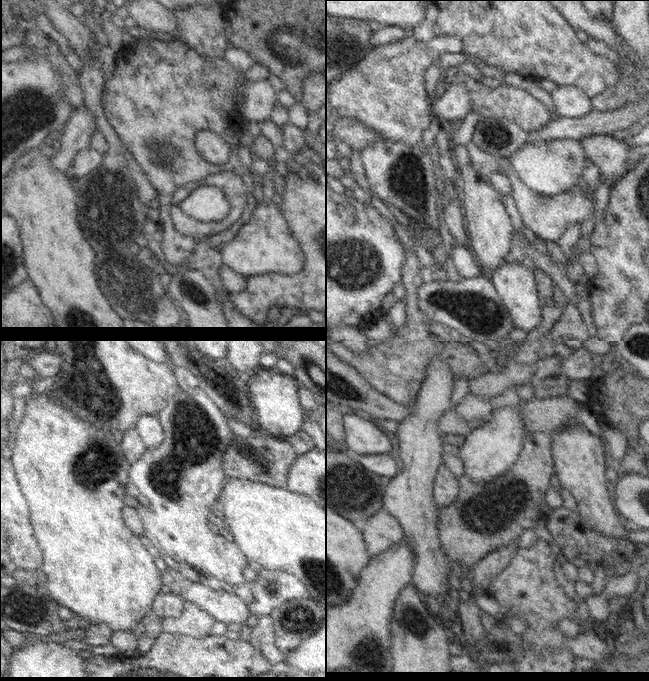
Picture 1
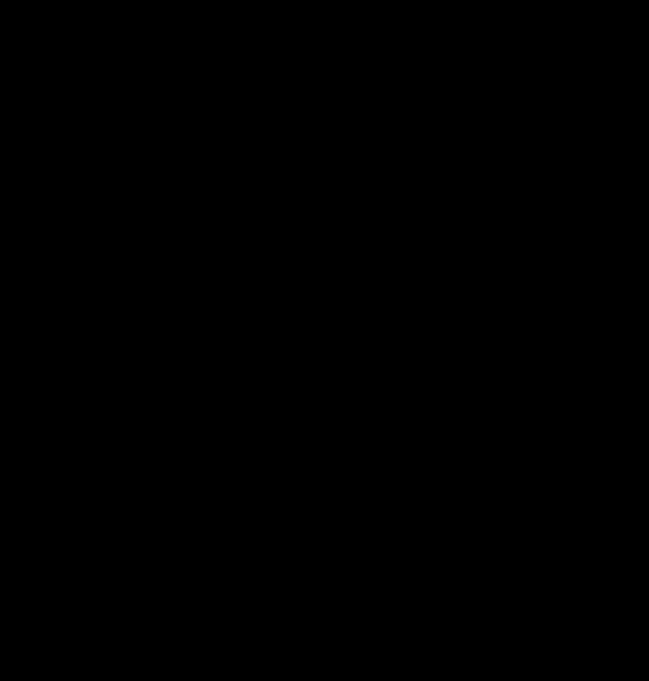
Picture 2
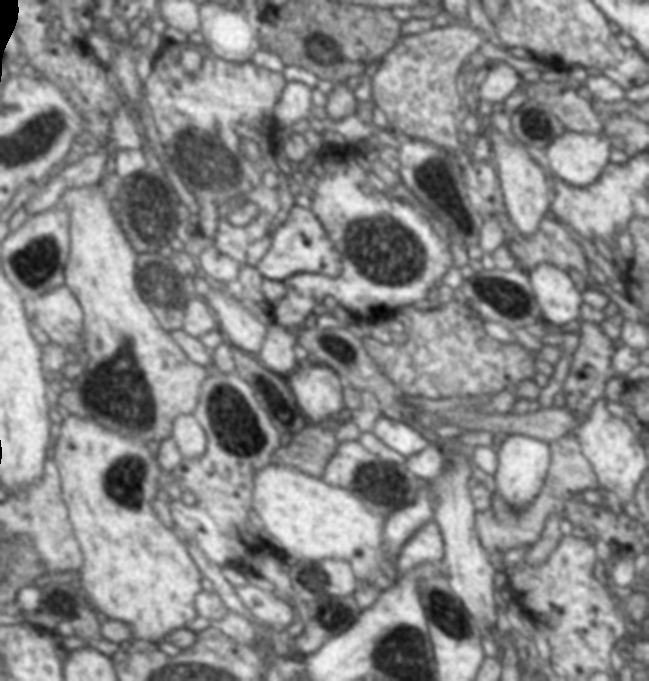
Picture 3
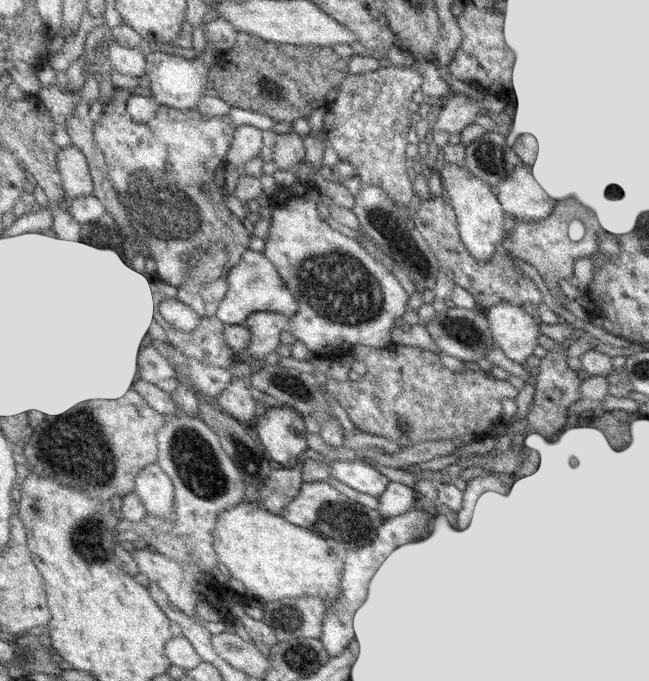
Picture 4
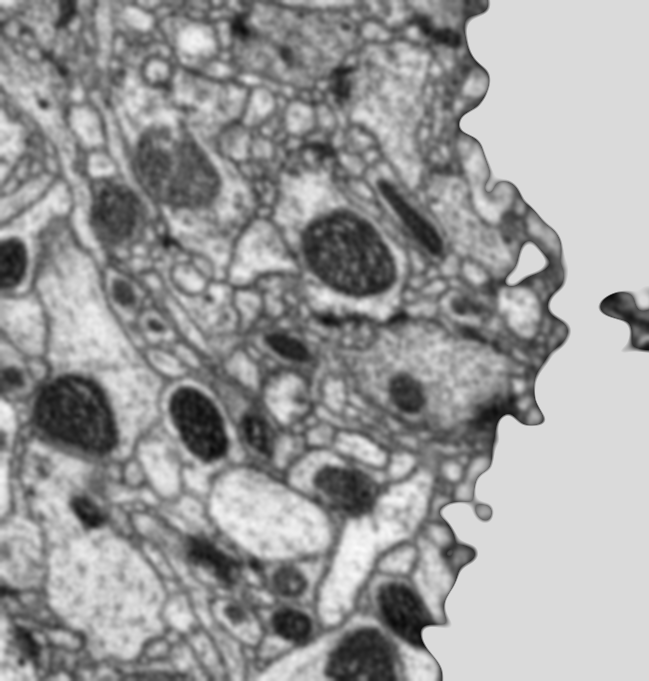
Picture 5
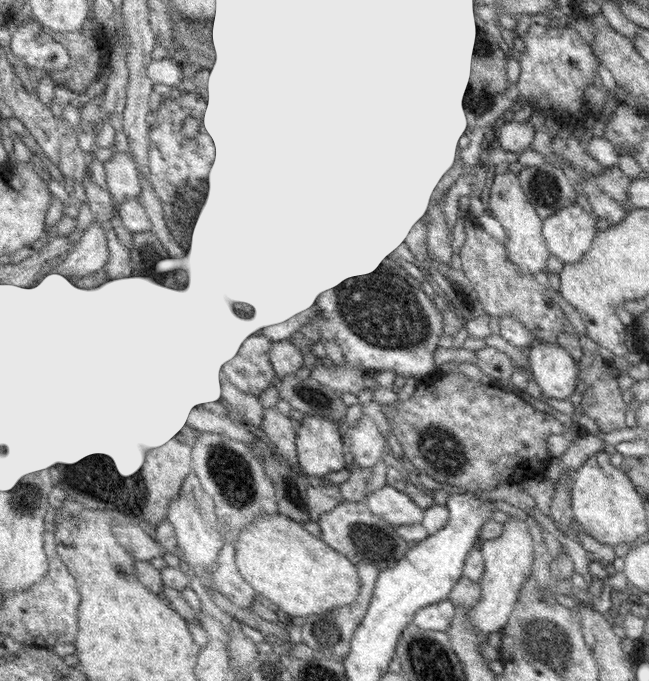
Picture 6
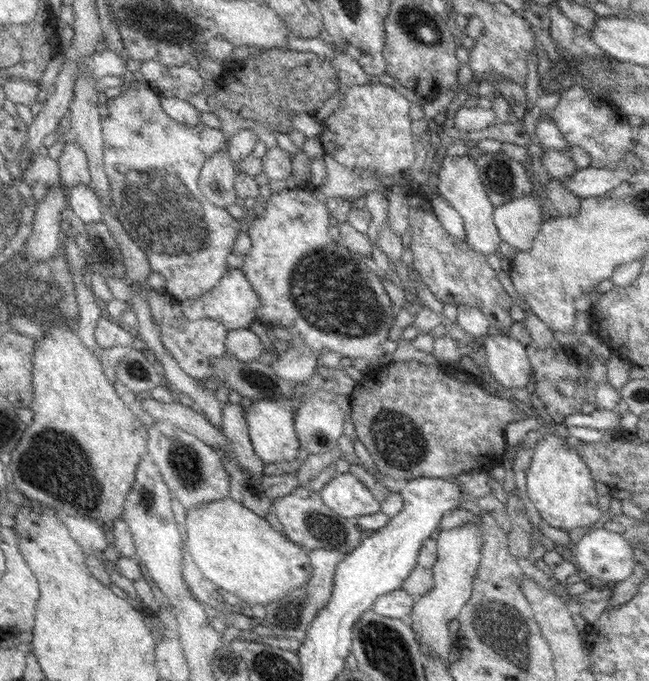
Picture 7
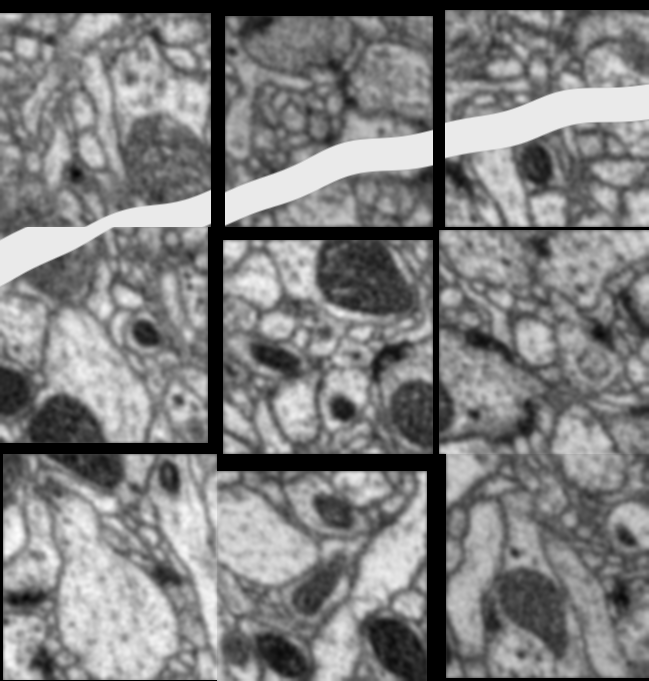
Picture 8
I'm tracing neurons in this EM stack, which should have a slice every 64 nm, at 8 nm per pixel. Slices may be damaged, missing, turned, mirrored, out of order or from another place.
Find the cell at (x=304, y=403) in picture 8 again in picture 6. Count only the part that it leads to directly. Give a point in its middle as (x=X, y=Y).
(x=321, y=447)

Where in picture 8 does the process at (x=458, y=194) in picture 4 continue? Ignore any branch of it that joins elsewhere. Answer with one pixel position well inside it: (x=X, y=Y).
(x=491, y=162)

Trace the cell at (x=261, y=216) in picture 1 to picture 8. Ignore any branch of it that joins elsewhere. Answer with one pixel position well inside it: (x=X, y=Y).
(x=257, y=278)

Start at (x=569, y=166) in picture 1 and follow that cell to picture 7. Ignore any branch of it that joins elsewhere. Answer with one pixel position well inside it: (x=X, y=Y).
(x=516, y=222)

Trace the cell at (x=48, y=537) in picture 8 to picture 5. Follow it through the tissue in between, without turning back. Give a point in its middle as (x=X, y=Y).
(x=11, y=556)

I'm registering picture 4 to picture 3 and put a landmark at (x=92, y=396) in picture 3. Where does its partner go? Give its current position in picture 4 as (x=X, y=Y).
(x=54, y=446)

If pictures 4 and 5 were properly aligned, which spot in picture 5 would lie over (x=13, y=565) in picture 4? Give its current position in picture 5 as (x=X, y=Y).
(x=11, y=521)

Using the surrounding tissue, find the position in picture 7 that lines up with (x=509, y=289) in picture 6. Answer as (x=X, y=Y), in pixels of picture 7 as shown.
(x=460, y=276)

